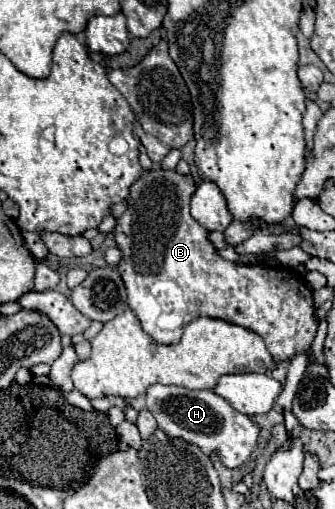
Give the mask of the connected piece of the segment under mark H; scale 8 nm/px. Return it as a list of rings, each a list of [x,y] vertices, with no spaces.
[[[152,384],[146,392],[146,408],[170,438],[180,438],[186,444],[194,444],[206,456],[216,452],[222,464],[230,470],[242,468],[258,446],[260,426],[254,424],[250,416],[234,410],[228,400],[212,390],[188,390],[180,386]]]

